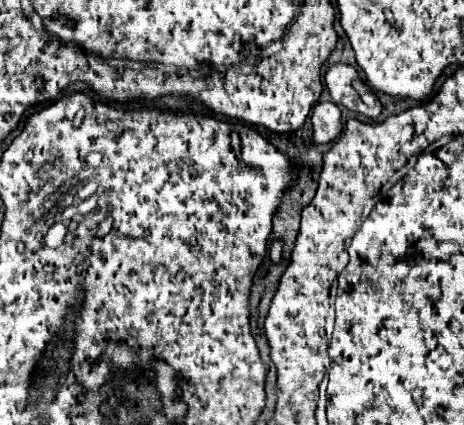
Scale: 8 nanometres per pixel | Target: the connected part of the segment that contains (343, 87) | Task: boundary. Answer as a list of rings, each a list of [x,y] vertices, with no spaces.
[[[334,64],[328,68],[324,82],[330,90],[332,102],[346,106],[352,112],[364,114],[368,118],[376,118],[382,110],[380,100],[376,98],[376,94],[372,92],[372,88],[368,88],[354,66],[350,64]]]

